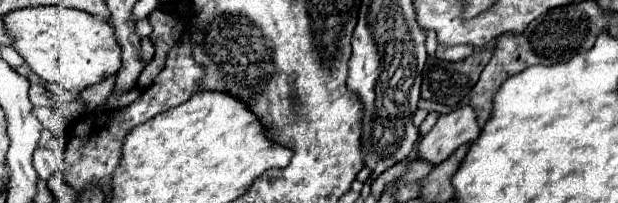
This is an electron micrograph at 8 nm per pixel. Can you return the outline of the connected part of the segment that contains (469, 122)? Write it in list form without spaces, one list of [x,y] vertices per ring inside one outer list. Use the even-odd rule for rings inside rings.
[[[460,107],[448,115],[440,115],[432,131],[420,137],[416,149],[418,159],[438,165],[446,157],[450,157],[450,153],[454,153],[460,145],[474,141],[478,135],[480,135],[480,127],[476,123],[474,109]]]

